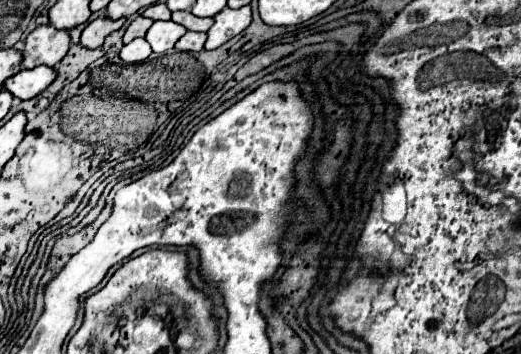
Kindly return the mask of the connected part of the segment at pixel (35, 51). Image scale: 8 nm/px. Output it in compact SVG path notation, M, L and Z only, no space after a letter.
M51 23L37 25L35 31L27 35L23 47L23 69L31 69L37 65L55 67L69 51L71 35L65 29L57 29Z

